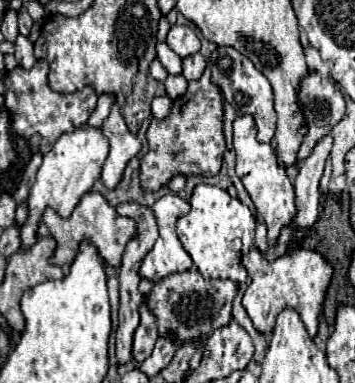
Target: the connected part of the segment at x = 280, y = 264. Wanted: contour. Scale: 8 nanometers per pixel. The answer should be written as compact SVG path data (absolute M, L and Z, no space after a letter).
M251 248L251 252L243 256L243 266L247 268L249 278L251 278L251 284L243 296L243 306L253 326L261 334L269 334L275 328L277 314L285 308L291 308L303 320L309 336L315 338L325 292L333 274L333 268L329 266L329 262L321 254L313 250L305 250L305 248L297 248L291 254L283 254L281 258L267 262L257 248Z

